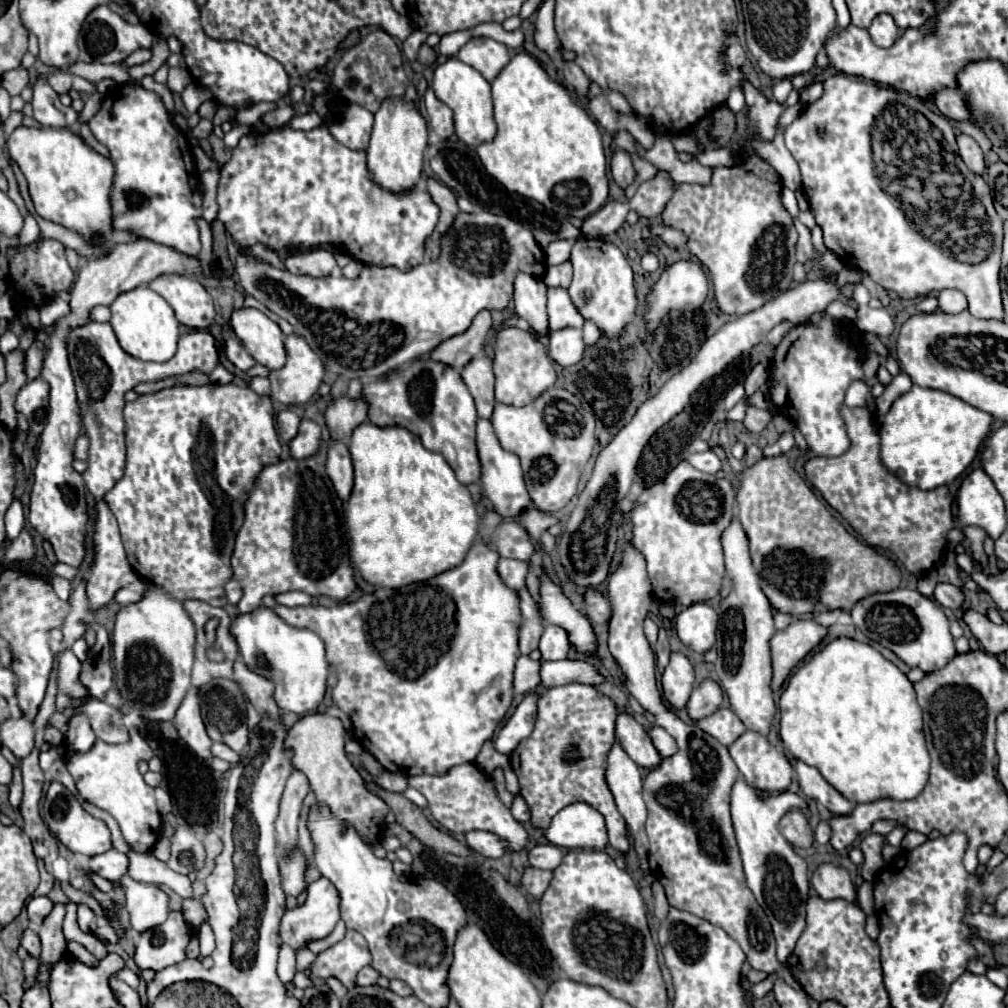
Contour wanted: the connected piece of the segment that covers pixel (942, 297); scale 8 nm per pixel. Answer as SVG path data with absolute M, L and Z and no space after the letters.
M941 290L937 300L939 300L939 308L949 314L963 312L967 308L967 298L961 290Z

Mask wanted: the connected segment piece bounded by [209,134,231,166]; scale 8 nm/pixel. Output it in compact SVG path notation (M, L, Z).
M211 134L209 136L209 142L211 142L211 146L213 146L213 156L215 156L215 160L217 160L217 164L225 164L229 158L231 158L231 152L227 150L227 146L223 144L223 140L221 138L217 138L215 134Z

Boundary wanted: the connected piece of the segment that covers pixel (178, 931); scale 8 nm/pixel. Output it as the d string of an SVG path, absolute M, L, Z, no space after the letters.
M169 912L165 924L141 934L135 948L135 962L141 970L151 968L155 972L183 962L187 958L185 950L191 940L191 930L183 918L183 912Z

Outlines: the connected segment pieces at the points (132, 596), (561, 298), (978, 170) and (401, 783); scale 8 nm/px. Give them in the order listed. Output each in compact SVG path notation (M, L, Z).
M137 582L137 584L129 584L125 588L121 588L115 596L115 602L119 604L133 604L133 602L139 602L143 598L143 582Z
M549 288L547 292L547 312L549 312L549 330L561 328L583 328L583 318L573 306L569 292L565 288Z
M967 134L957 136L957 146L959 146L959 156L965 162L965 166L975 174L983 174L985 172L985 154L983 154L981 146Z
M383 770L383 774L377 776L375 782L377 782L381 788L385 788L385 790L389 790L389 792L399 792L399 794L409 786L405 776L393 774L393 772L387 772L387 770Z

